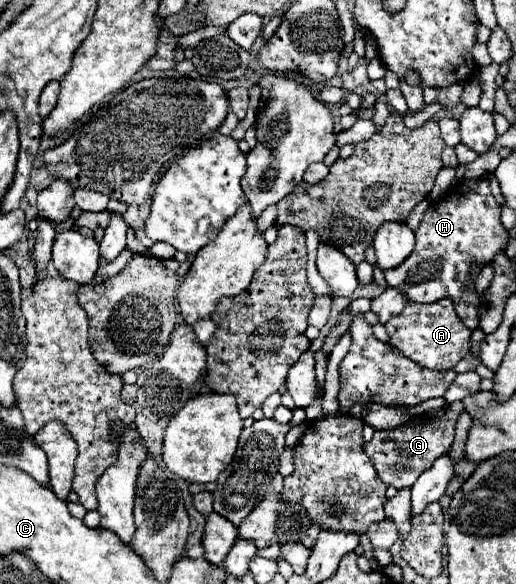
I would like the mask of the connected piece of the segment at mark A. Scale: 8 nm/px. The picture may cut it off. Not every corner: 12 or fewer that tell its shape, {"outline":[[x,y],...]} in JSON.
{"outline":[[410,302],[384,326],[424,368],[454,368],[470,330],[452,302]]}

